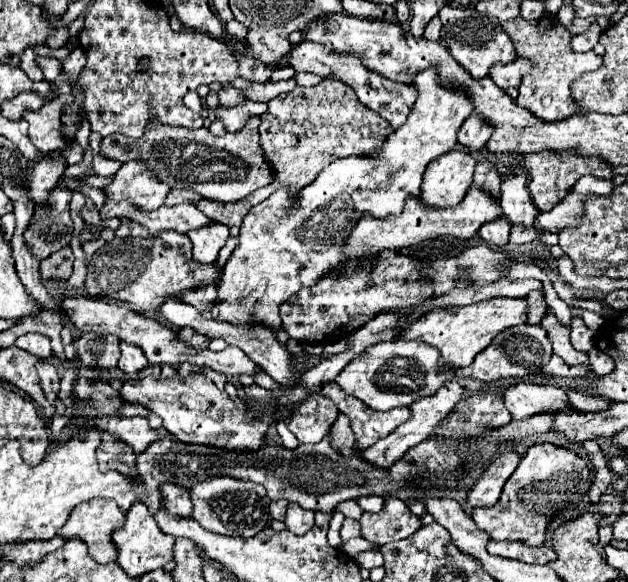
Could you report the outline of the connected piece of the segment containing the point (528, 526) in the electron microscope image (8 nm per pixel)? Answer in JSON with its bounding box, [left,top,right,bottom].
[473,443,593,545]

